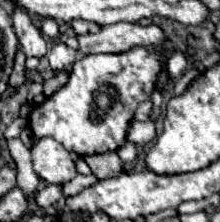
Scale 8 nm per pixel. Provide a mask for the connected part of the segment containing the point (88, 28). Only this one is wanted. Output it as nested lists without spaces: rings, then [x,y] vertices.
[[[73,20],[69,22],[69,26],[75,30],[75,34],[89,34],[89,32],[98,32],[101,26],[94,22],[85,22],[85,20]]]

